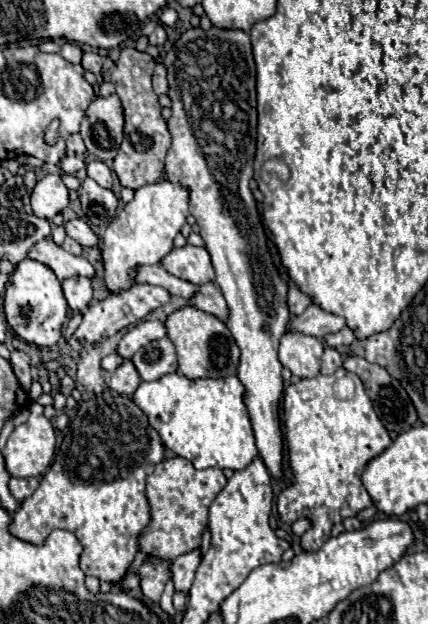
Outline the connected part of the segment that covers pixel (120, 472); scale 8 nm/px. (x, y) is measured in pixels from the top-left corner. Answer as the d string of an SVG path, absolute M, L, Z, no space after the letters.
M106 391L86 399L80 403L78 413L70 423L70 431L66 433L52 467L42 477L40 487L28 499L24 499L20 509L12 515L12 533L22 541L40 545L44 543L44 537L56 527L72 531L84 545L84 553L80 557L80 567L84 573L94 575L100 581L120 583L140 549L140 537L152 521L146 499L146 477L164 459L166 447L160 435L156 429L152 429L144 411L130 397Z

